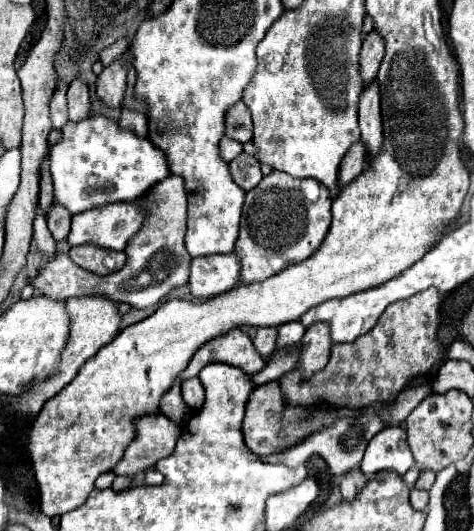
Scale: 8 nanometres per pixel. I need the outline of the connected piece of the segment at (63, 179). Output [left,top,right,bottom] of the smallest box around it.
[50,115,169,214]

